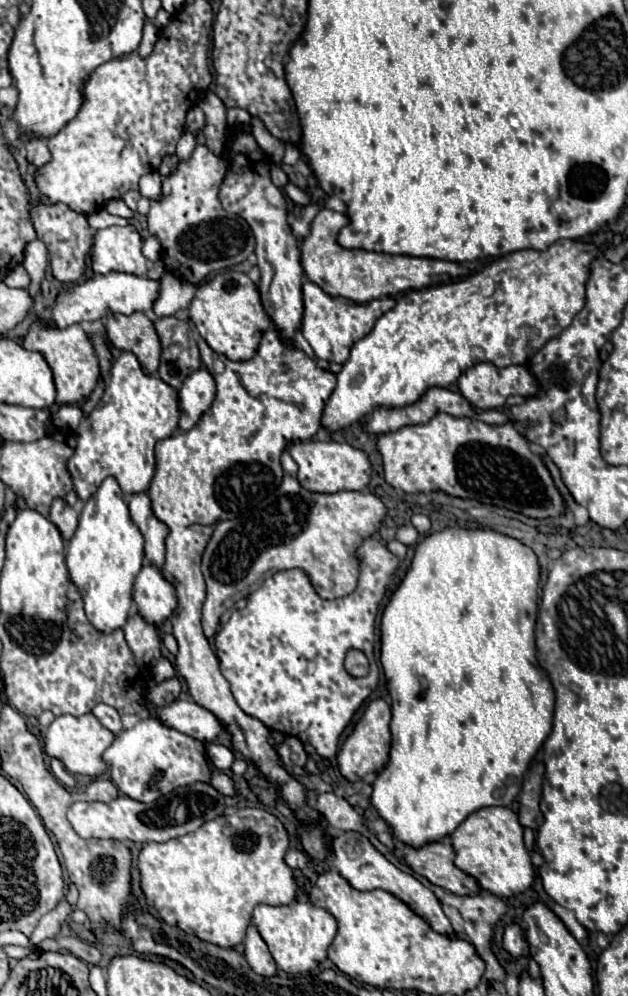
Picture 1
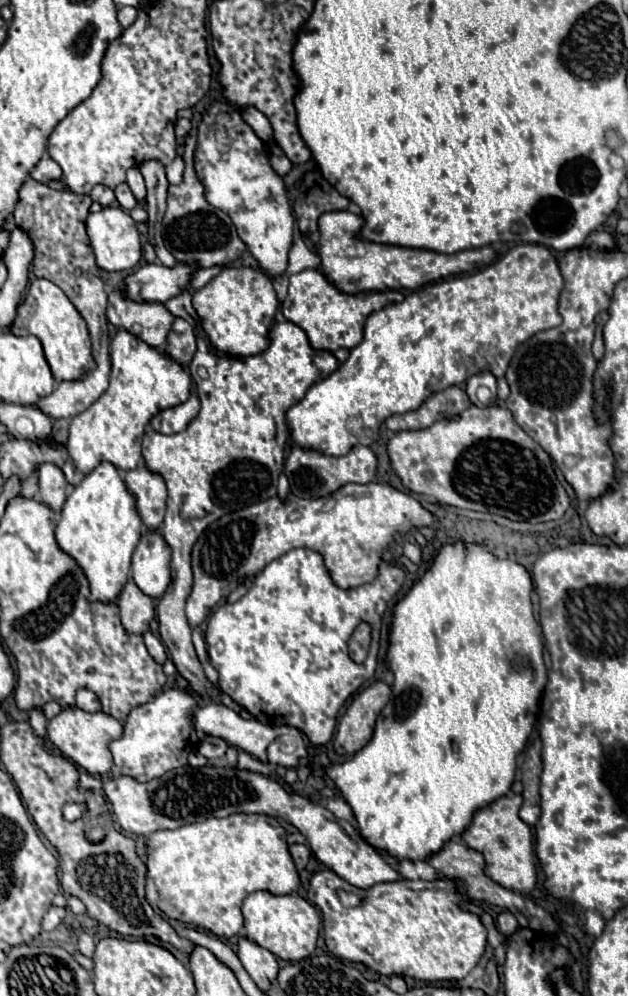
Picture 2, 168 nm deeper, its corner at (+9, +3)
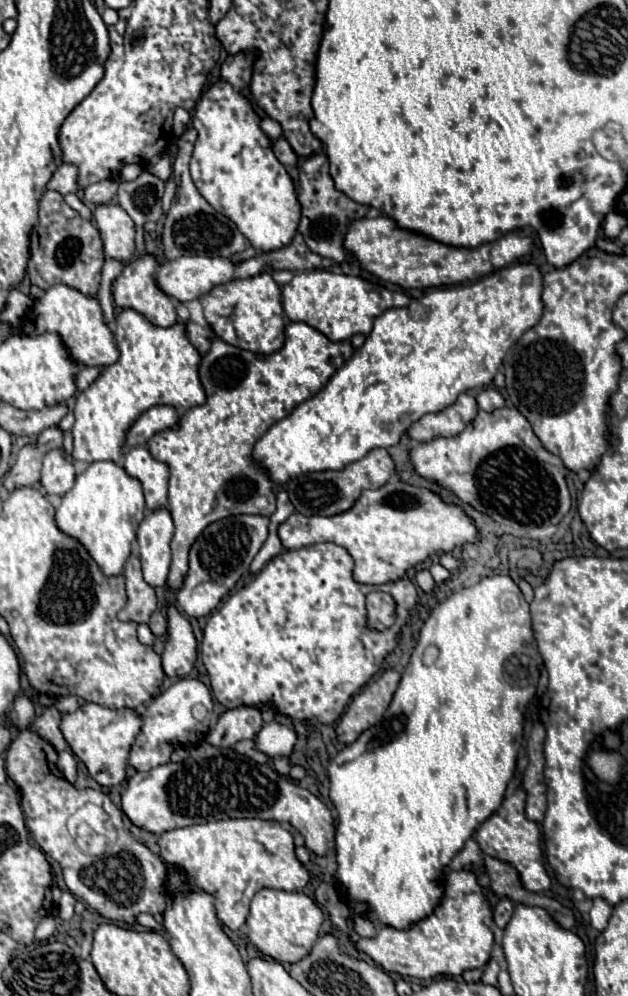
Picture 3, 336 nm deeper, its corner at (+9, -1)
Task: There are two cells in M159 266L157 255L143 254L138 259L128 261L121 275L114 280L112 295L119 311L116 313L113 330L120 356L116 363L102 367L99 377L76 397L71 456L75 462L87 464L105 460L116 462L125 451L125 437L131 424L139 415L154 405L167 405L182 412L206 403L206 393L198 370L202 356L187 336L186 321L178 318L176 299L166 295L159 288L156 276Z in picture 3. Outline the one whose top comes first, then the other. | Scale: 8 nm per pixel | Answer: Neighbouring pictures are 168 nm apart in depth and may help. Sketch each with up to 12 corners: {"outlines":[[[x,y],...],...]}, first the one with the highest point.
{"outlines":[[[157,255],[128,261],[114,280],[117,309],[154,325],[179,319],[176,299],[159,288]],[[116,313],[119,360],[76,397],[71,456],[116,462],[154,405],[206,403],[186,321]]]}

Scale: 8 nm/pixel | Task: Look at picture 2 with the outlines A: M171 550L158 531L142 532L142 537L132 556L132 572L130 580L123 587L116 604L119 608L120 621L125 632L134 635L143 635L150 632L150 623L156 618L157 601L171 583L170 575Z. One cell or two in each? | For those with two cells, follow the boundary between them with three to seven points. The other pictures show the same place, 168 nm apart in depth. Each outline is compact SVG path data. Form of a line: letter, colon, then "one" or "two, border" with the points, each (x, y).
A: two, border (132, 579), (132, 582), (144, 594), (155, 600)

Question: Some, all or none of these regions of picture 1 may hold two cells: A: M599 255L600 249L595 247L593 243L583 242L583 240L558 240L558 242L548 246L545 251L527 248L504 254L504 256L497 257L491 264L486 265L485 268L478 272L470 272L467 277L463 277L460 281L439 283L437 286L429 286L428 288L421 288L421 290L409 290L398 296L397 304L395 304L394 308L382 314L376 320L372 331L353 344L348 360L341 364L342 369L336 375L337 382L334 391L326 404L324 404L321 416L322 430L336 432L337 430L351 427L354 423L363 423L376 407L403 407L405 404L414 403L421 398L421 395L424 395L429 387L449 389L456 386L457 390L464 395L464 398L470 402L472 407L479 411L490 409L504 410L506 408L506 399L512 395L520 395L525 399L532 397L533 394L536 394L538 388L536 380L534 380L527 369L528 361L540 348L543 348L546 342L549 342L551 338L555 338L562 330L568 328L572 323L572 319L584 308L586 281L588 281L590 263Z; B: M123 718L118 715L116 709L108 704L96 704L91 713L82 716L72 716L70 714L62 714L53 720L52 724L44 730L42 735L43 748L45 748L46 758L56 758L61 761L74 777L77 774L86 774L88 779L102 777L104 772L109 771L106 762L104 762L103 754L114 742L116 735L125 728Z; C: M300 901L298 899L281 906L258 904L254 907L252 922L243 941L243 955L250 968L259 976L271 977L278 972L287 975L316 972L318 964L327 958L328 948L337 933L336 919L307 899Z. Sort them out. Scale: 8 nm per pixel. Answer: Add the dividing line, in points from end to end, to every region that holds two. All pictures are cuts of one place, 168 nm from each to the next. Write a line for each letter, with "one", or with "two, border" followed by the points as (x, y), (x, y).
A: two, border (526, 367), (496, 366), (489, 361), (480, 361), (468, 367), (459, 376), (456, 385)
B: two, border (90, 713), (103, 725), (115, 735)
C: two, border (252, 922), (267, 947), (280, 971)

